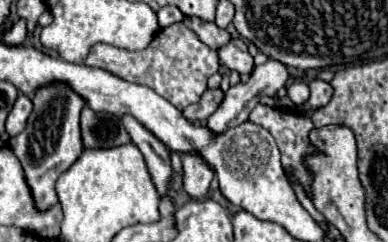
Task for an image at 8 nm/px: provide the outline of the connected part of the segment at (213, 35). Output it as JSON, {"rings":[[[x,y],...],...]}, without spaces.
{"rings":[[[186,17],[184,25],[190,27],[200,37],[200,41],[206,43],[210,49],[220,49],[232,39],[232,35],[226,29],[220,29],[216,23],[204,23],[196,17]]]}

